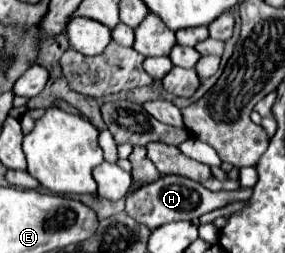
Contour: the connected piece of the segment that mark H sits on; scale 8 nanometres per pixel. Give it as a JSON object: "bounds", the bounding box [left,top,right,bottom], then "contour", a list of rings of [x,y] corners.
{"bounds":[125,175,251,229],"contour":[[[167,175],[167,177],[159,177],[155,183],[143,185],[143,189],[137,189],[135,193],[127,195],[125,201],[125,211],[129,217],[133,217],[135,221],[139,221],[141,225],[147,225],[149,229],[157,229],[159,225],[171,223],[171,221],[195,221],[201,215],[215,211],[227,203],[233,201],[245,201],[249,199],[251,189],[239,189],[239,191],[209,191],[205,189],[201,183],[187,179],[187,177],[177,177],[177,175]]]}

